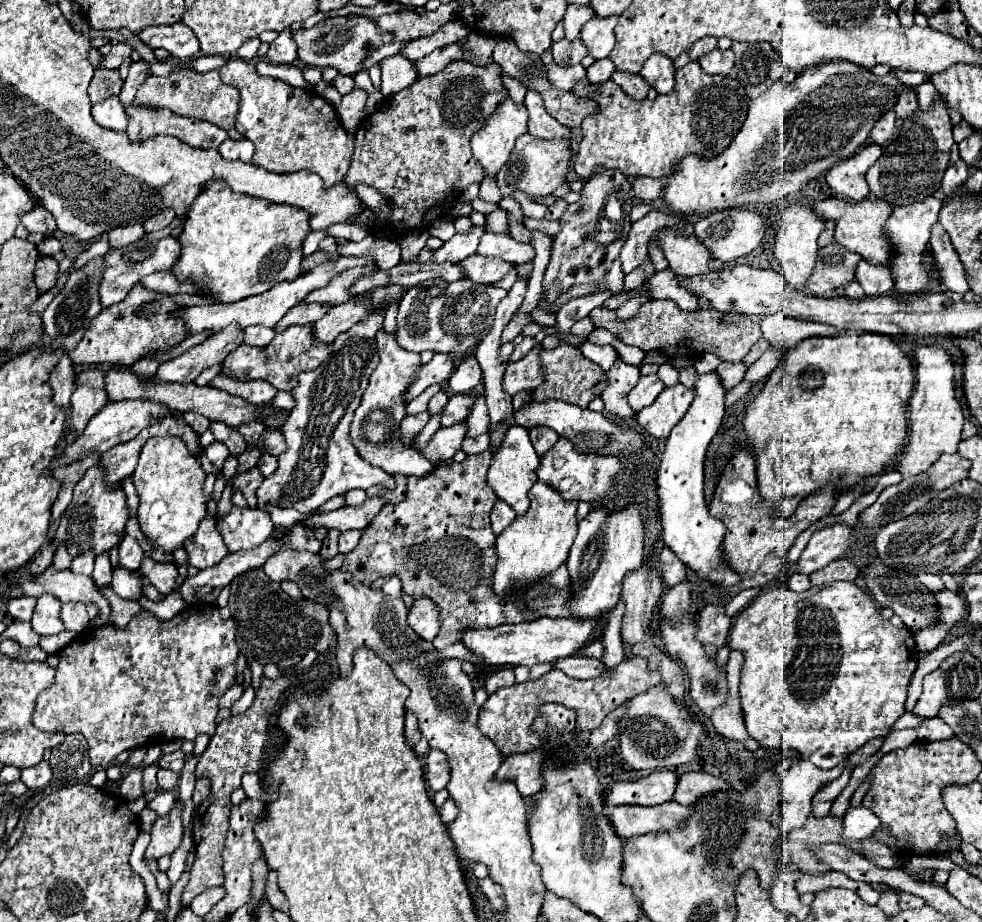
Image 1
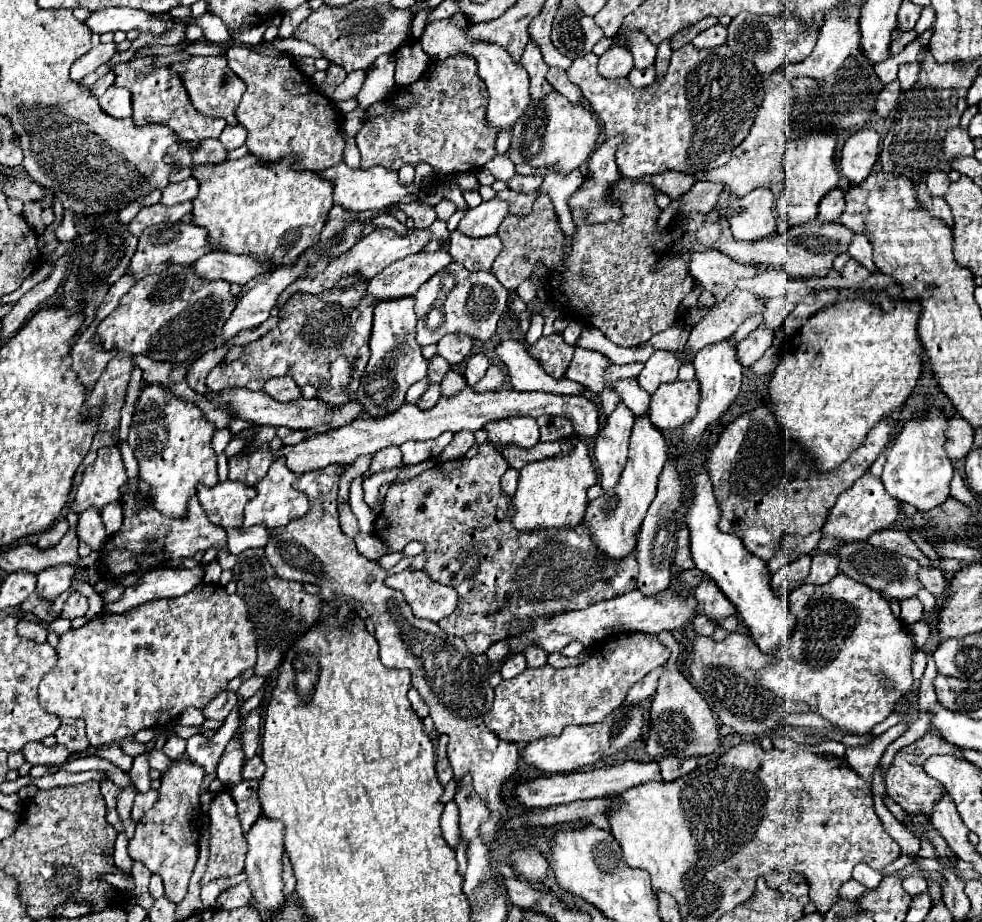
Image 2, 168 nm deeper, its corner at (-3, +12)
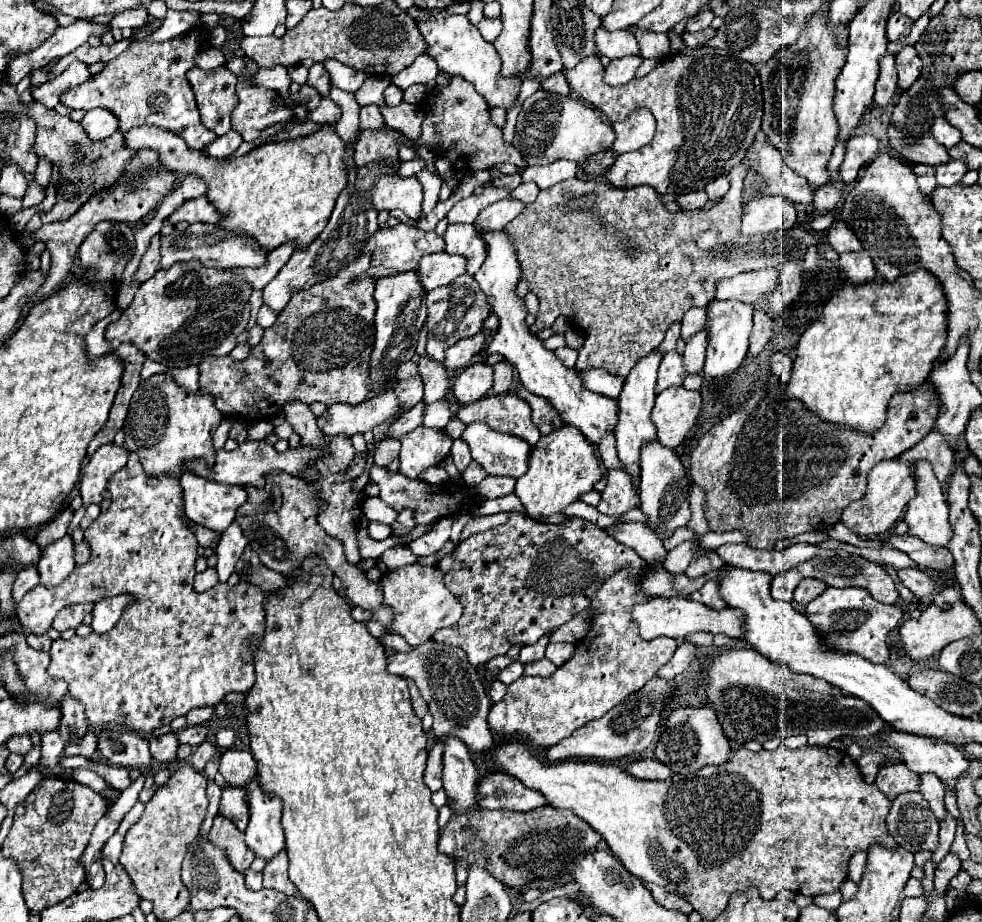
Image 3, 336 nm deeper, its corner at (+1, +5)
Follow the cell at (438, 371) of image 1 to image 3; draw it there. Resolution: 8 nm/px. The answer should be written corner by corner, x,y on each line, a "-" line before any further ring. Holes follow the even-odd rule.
483,333
457,341
453,347
449,347
445,351
445,369
455,371
455,369
467,367
471,363
471,359
483,349
483,343
485,343

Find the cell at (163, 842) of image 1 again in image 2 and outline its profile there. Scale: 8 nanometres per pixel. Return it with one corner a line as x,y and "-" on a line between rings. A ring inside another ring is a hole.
179,760
173,762
167,772
161,776
161,786
159,786
159,798
153,804
149,812
143,814
143,818
137,822
135,834
129,840
129,856
135,862
145,864
151,874
159,874
165,884
165,898
173,904
179,904
189,886
189,878
195,870
195,862
199,858
199,788
203,782
205,770
191,762
191,760

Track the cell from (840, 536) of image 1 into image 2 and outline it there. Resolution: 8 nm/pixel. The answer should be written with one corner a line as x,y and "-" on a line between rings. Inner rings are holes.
867,472
837,498
837,504
829,512
829,518
823,526
823,536
833,536
833,538
839,538
841,542
867,540
873,532
889,528
897,520
899,508
901,508
901,500
895,496
889,496
887,490
883,488
881,478
875,478
873,474

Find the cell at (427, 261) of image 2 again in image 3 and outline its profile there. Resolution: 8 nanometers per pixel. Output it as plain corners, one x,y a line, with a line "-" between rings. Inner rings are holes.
447,253
423,255
415,273
417,273
423,289
431,291
435,287
449,285
455,277
463,275
465,273
465,259
461,255
447,255

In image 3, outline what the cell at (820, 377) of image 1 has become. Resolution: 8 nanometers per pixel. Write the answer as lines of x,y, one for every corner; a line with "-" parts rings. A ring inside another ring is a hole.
923,269
903,275
895,283
871,281
867,285
843,285
823,307
821,317
801,335
795,347
791,381
785,391
787,397
799,399
811,415
825,423
871,435
885,423
889,399
895,393
917,389
929,377
943,349
943,323
947,323
943,311
947,311
943,291
939,291
939,283

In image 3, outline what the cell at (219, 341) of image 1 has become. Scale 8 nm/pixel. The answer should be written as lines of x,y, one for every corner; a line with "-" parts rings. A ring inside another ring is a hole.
399,163
395,167
363,167
357,171
355,185
345,189
339,195
337,205
335,205
331,219
329,219
327,227
323,229
323,233
311,243
311,247
307,247
307,251
295,251
291,255
291,259
283,265
283,269
275,275
275,279
271,279
265,285
263,303
267,307
271,307
275,313
281,313
295,291
301,291
301,289
307,289
315,283
323,283
323,281
331,279
345,265
349,265
355,259
355,255
361,255
361,251
367,245
367,241
371,239
371,235
379,229
377,213
371,207
371,183
379,175
395,173
397,167
399,167

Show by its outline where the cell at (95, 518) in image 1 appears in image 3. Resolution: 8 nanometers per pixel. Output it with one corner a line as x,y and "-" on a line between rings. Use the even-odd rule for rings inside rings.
103,445
95,451
95,455
89,459
85,467
85,475
79,483
79,493
83,499
83,507
89,507
91,503
101,505
103,493
107,489
107,481
113,473
117,473
127,463
129,451
117,445

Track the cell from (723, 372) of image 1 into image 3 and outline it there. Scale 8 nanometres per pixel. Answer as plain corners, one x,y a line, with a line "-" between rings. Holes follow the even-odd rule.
757,309
753,313
753,331
749,337
749,355
759,355
763,351
763,347
769,343
771,339
771,317

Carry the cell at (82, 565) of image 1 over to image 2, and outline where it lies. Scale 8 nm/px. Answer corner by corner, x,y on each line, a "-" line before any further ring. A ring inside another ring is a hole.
87,508
83,514
79,514
77,534
79,534
79,540
91,546
91,550
103,548
103,542
107,540
107,532
101,520
101,512
97,508

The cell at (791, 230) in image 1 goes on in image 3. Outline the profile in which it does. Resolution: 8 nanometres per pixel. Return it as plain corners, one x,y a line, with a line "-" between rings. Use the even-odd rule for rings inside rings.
827,7
819,11
799,35
799,43
783,47
775,59
759,67
763,83
763,133
783,155
785,165
809,181
811,191
831,183
827,163
839,137
839,123
833,111
835,79
847,55
847,27
839,27
835,35
827,29

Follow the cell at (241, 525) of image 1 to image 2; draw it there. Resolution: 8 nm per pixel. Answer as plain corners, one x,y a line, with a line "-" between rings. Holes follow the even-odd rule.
233,480
219,482
211,488
199,484
197,498
213,524
221,528
241,528
243,508
255,498
255,488

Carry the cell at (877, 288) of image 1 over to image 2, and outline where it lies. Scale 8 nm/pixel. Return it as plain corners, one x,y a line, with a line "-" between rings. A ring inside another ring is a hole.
855,234
853,240
851,240
851,244
849,244
849,250
847,250
847,252
851,254
853,260
861,262
861,264
863,264
865,268
869,268
871,272
877,270
875,264
873,264
873,258
871,258
871,244
869,244
869,240
867,240
865,236

